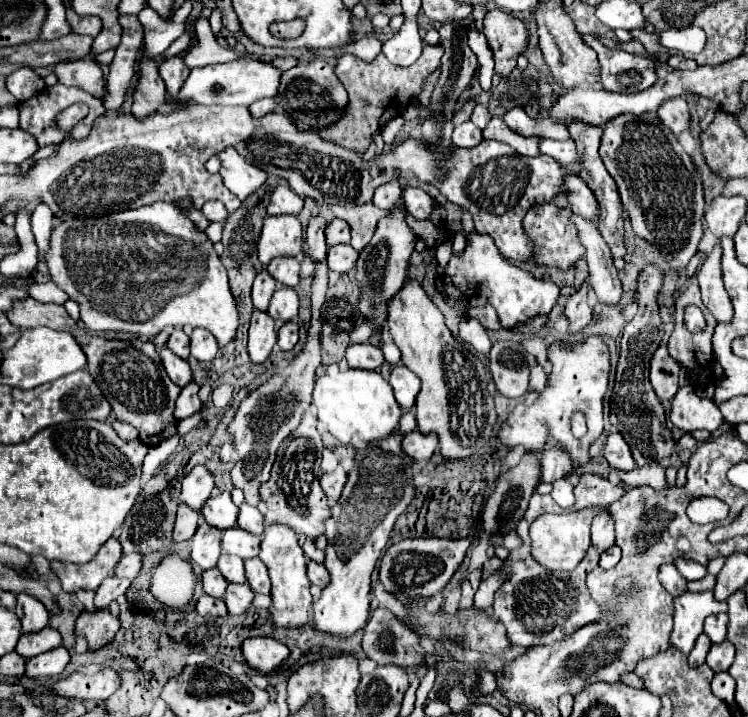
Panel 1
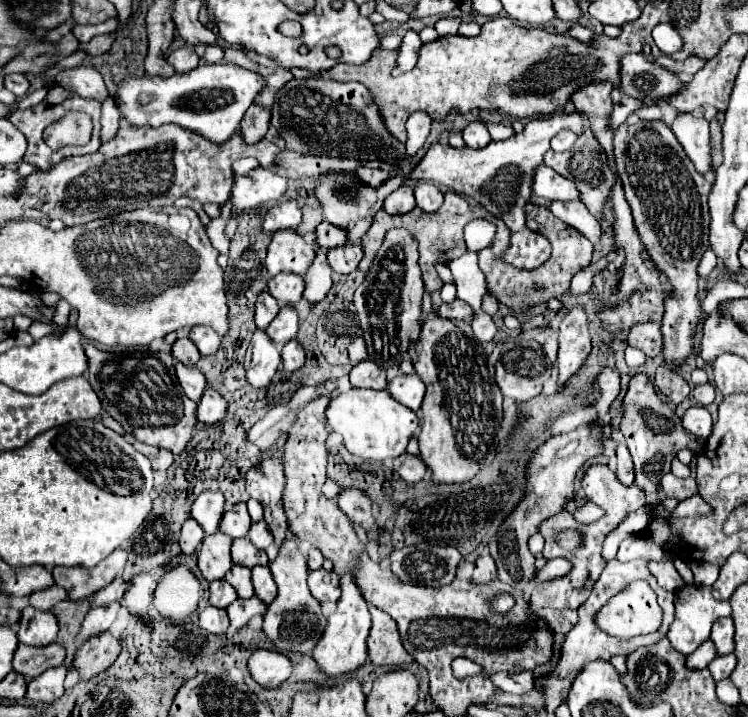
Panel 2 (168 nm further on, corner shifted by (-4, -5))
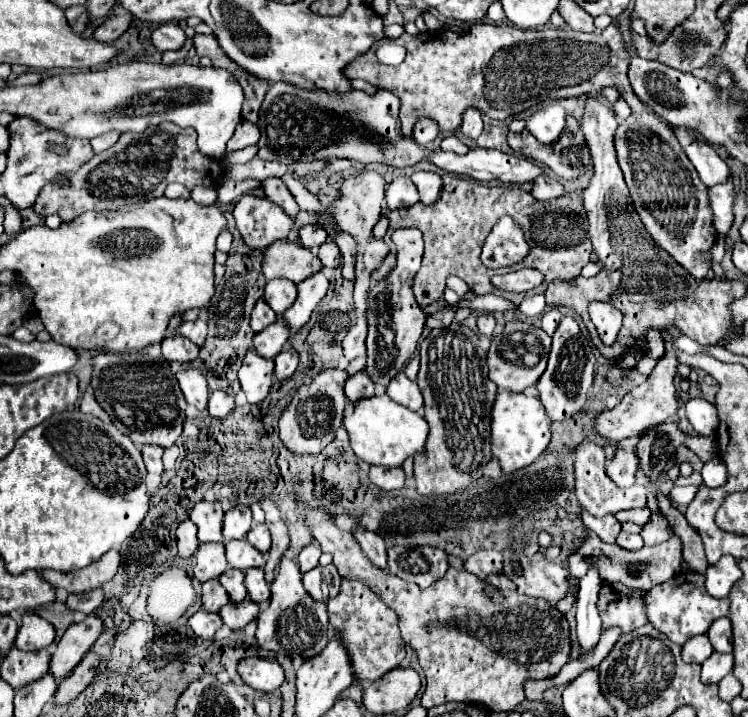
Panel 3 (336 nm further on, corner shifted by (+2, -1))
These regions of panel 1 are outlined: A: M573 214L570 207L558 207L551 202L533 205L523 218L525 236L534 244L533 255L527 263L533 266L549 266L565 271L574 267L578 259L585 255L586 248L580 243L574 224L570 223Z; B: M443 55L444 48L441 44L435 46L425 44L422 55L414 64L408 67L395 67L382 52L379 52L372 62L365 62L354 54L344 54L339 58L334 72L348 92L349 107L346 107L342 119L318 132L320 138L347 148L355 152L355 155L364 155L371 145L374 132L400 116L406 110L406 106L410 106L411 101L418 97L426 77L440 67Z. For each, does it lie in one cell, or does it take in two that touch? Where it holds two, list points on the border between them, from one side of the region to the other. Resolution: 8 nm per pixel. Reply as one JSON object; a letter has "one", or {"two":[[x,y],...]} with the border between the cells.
{"A":"one","B":"one"}

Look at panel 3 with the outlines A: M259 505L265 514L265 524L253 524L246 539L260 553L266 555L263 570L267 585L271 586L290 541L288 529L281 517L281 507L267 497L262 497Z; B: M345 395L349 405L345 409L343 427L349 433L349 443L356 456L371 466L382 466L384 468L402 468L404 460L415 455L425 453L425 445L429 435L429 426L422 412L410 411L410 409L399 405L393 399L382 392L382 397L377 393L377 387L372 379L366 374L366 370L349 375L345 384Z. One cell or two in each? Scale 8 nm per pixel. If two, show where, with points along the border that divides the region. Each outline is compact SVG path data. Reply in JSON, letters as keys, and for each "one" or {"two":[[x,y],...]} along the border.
{"A":{"two":[[266,524],[271,540],[267,554]]},"B":{"two":[[376,393],[362,398],[349,405]]}}

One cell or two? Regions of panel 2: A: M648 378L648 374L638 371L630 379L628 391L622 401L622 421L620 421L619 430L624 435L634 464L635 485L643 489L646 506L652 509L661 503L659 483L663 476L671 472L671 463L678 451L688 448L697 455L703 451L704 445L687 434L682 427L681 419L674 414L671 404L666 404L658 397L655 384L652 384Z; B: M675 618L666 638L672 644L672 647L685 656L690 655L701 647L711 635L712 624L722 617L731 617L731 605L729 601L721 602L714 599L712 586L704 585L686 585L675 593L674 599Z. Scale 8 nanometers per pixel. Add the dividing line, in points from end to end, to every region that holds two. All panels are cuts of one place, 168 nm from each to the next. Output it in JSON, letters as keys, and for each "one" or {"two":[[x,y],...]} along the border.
{"A":"one","B":"one"}

